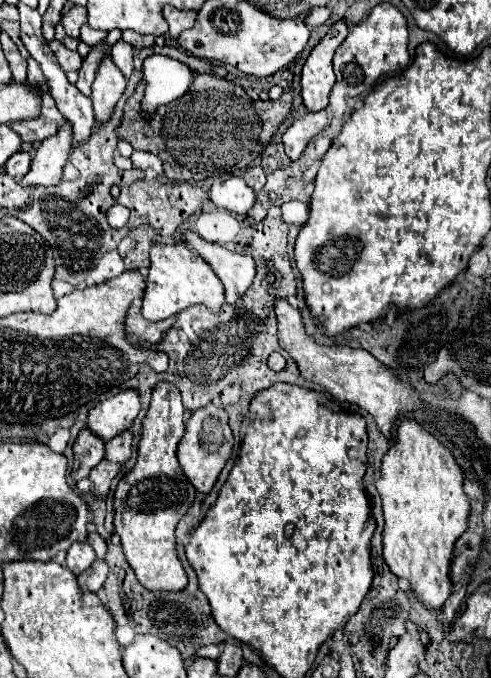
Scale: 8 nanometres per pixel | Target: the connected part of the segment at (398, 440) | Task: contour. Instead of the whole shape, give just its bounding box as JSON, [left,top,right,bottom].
[376,420,470,612]

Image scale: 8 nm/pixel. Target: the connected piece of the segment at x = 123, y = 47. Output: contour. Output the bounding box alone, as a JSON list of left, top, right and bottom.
[110,42,134,80]

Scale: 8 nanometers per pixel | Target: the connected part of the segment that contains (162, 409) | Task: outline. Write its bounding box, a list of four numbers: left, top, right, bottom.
[114,382,194,590]

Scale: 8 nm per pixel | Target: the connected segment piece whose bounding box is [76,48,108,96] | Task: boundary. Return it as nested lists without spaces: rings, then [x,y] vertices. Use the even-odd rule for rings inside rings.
[[[92,48],[90,54],[86,56],[82,68],[78,70],[78,76],[80,76],[80,78],[78,78],[76,86],[78,86],[78,90],[80,90],[84,96],[90,96],[90,86],[92,86],[92,82],[94,82],[94,74],[96,74],[96,68],[98,68],[98,60],[96,60],[96,58],[104,58],[104,56],[108,56],[108,52],[104,52],[102,48]]]

